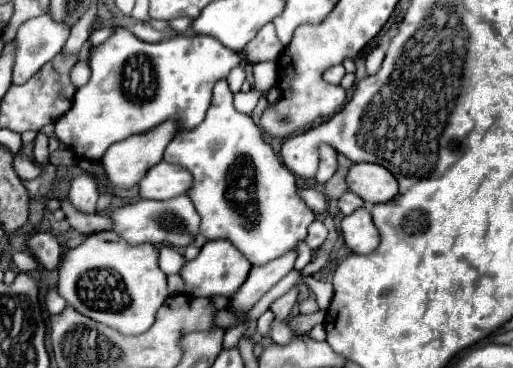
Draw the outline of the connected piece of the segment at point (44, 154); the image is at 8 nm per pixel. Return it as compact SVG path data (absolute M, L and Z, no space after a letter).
M42 131L34 139L34 159L40 165L46 165L48 163L48 137Z

